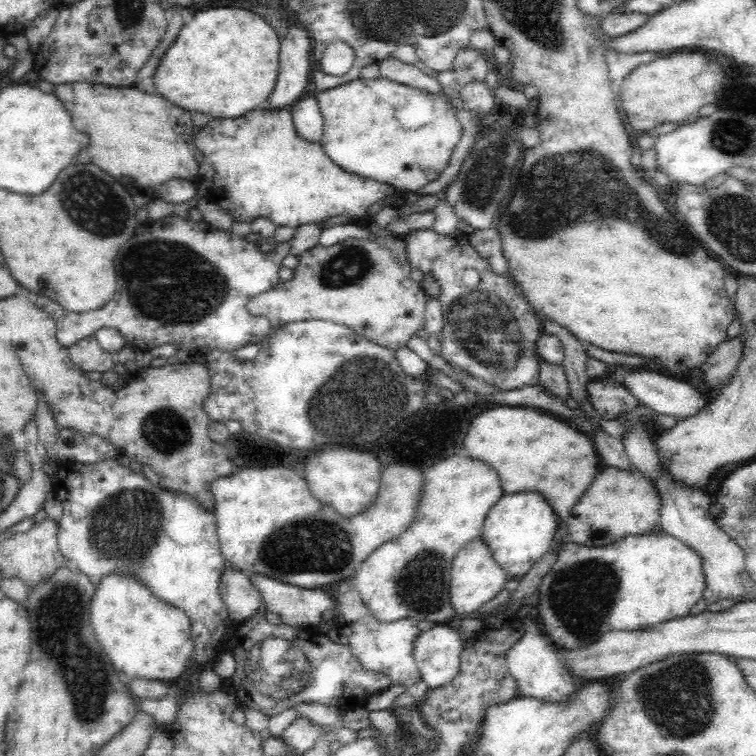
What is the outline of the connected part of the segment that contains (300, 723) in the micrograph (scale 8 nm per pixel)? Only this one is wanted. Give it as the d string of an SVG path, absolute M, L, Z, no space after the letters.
M300 716L292 724L289 724L280 734L280 737L289 751L296 750L299 754L306 752L315 742L327 733L330 728L318 726L309 718Z

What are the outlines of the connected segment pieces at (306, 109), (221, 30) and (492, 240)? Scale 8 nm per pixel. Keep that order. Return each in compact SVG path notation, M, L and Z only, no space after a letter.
M306 93L289 106L300 137L310 142L320 142L323 137L324 117L313 93Z
M208 8L196 12L194 20L184 24L159 60L153 75L155 94L164 97L186 110L204 112L209 117L236 118L252 109L262 108L266 98L272 94L278 74L280 48L278 36L272 26L266 24L258 14L244 8Z
M478 229L468 235L469 243L476 248L477 254L479 254L485 262L490 263L490 267L492 267L492 271L494 271L496 275L508 272L508 263L502 252L502 241L496 229Z

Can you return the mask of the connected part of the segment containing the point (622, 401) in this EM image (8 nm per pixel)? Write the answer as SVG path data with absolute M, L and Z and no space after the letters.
M597 379L587 383L586 391L588 391L590 403L593 404L602 419L618 419L622 414L628 413L640 405L636 397L623 385Z

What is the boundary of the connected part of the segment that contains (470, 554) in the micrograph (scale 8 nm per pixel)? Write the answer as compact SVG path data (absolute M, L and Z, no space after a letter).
M482 537L471 540L454 556L452 563L450 584L452 607L461 616L472 614L504 590L508 579L506 571L496 563Z

